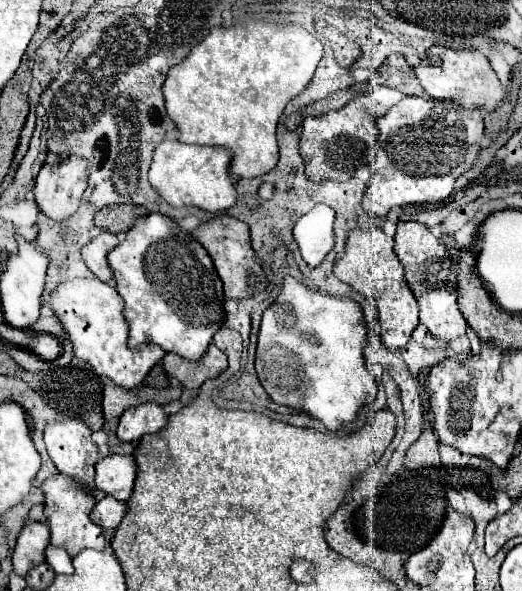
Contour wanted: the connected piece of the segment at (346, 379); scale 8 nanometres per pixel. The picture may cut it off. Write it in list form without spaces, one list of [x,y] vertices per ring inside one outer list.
[[[287,276],[279,298],[265,310],[259,330],[255,370],[261,386],[275,404],[297,408],[317,420],[331,432],[353,422],[369,396],[377,394],[377,384],[365,364],[367,322],[357,302],[341,300],[307,288],[303,282]]]

